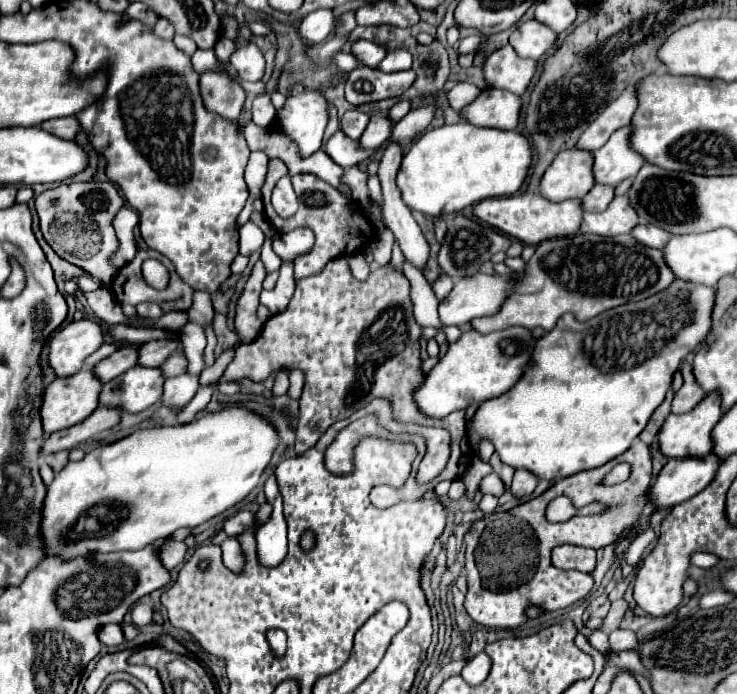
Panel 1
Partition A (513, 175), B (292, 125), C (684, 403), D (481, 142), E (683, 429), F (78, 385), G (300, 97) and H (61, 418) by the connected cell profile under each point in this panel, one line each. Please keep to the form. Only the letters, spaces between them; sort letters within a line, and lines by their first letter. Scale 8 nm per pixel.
A D
B G
C
E
F H

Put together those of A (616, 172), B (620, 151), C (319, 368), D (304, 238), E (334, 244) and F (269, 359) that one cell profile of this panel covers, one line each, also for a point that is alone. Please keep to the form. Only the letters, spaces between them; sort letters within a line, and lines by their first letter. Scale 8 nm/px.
A B
C F
D
E

